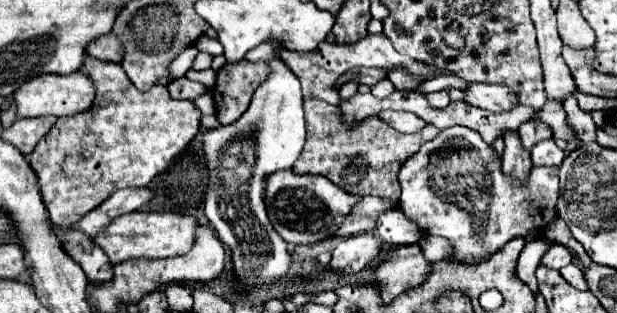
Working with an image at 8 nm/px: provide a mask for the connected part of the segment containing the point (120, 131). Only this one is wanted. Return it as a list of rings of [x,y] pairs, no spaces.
[[[85,56],[79,72],[93,80],[93,106],[75,116],[57,118],[49,134],[27,156],[55,228],[75,224],[119,188],[147,186],[201,128],[197,106],[187,100],[171,100],[167,86],[155,84],[151,90],[139,92],[119,64],[99,62],[91,56]]]

